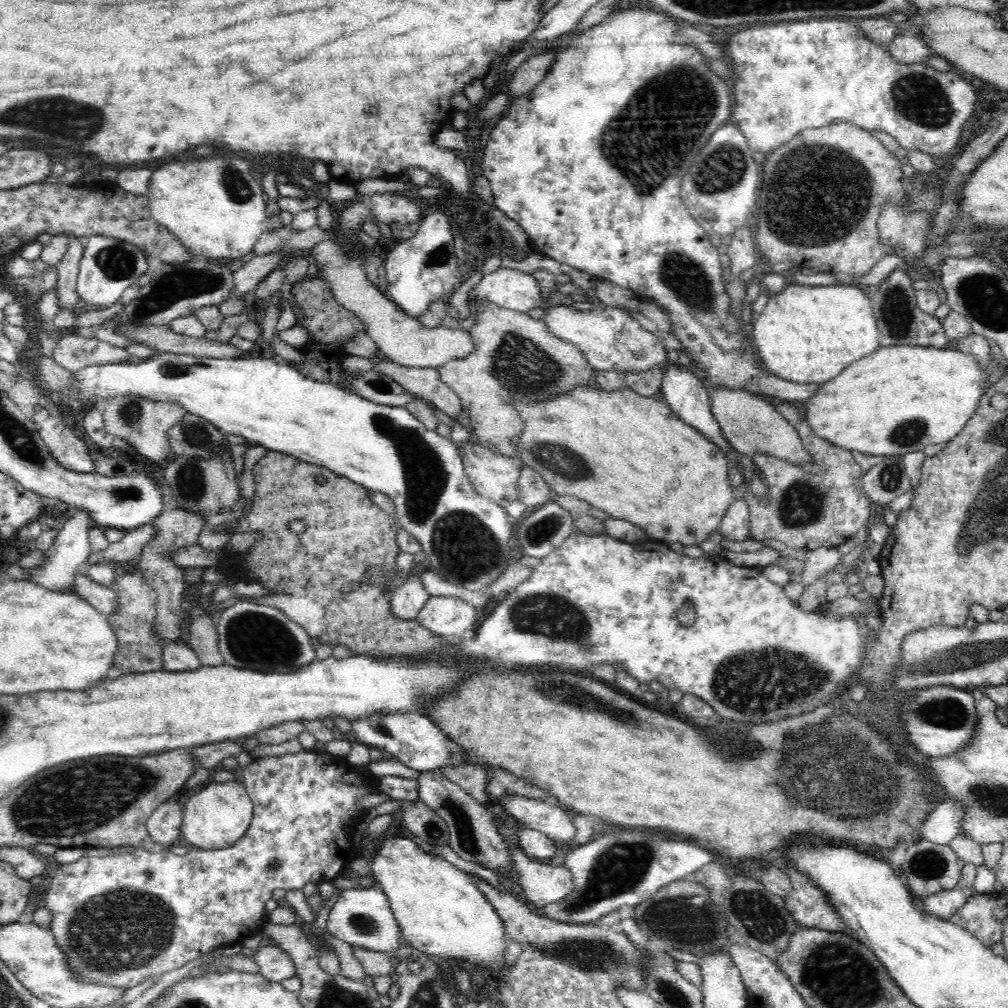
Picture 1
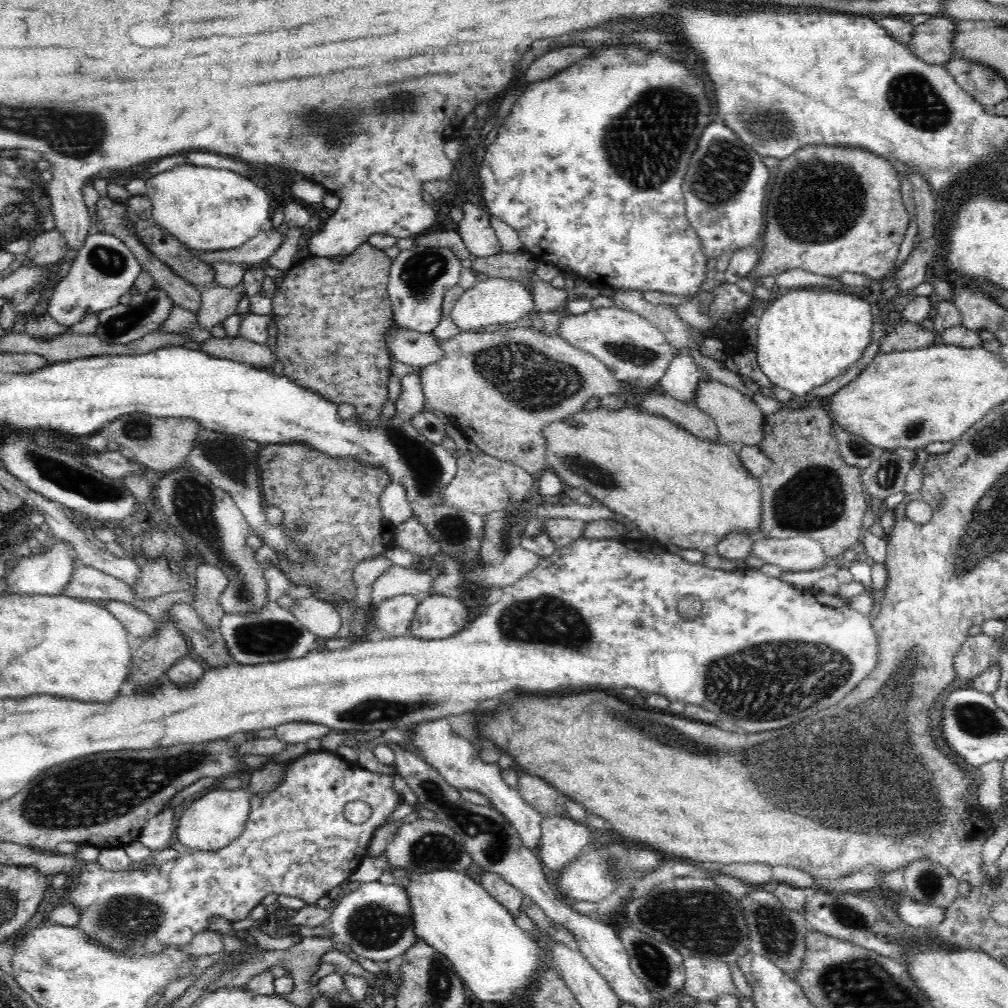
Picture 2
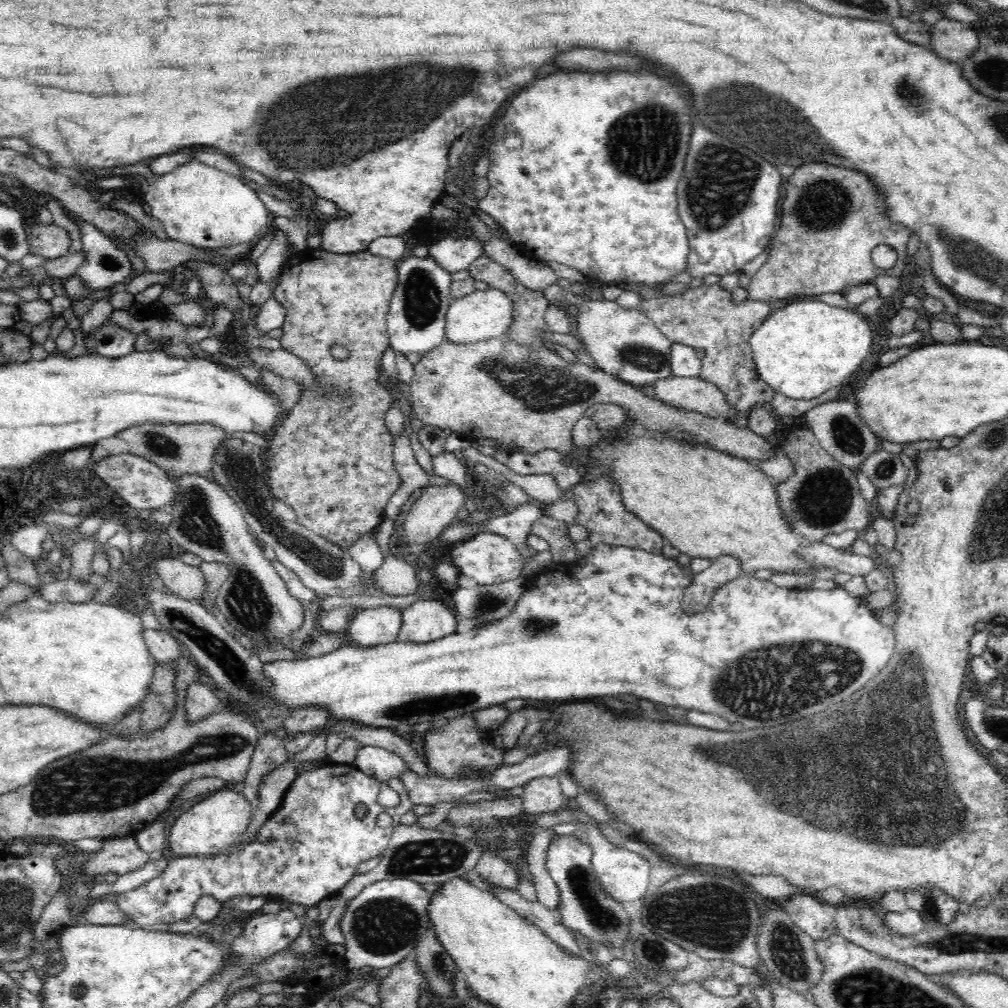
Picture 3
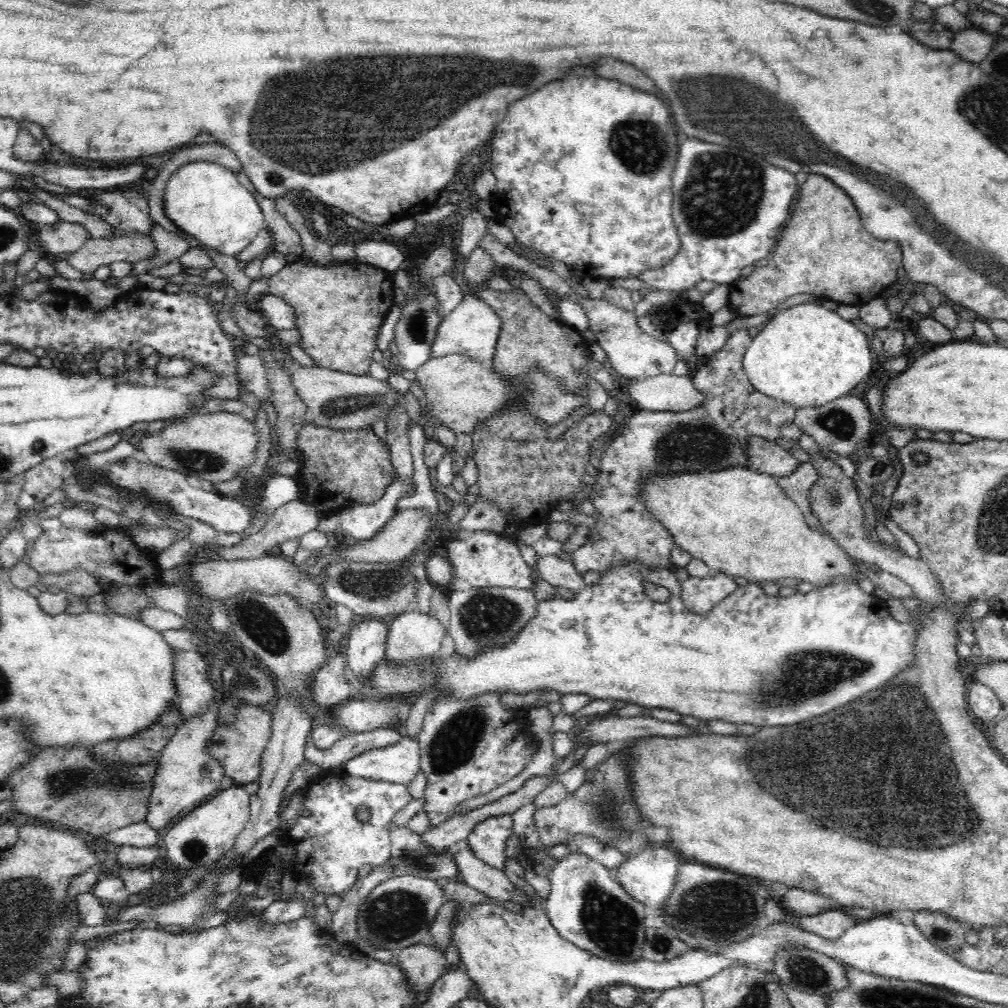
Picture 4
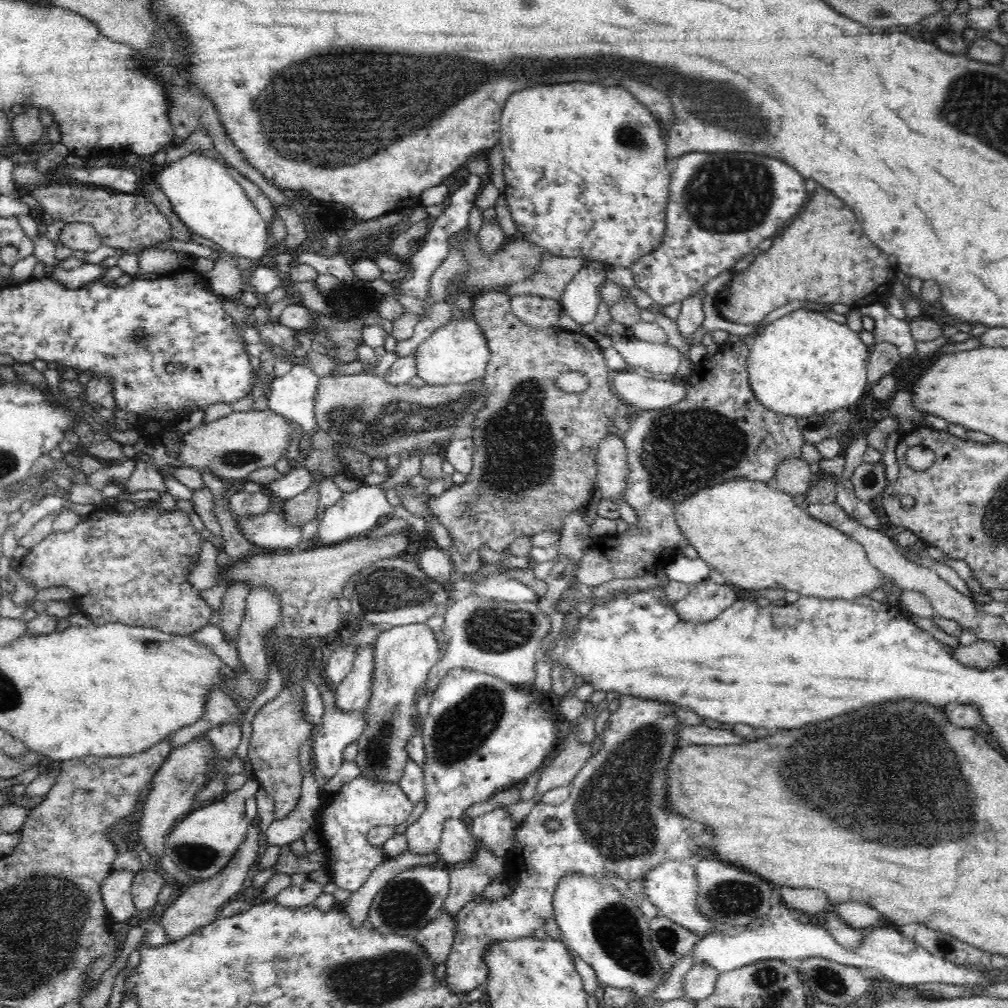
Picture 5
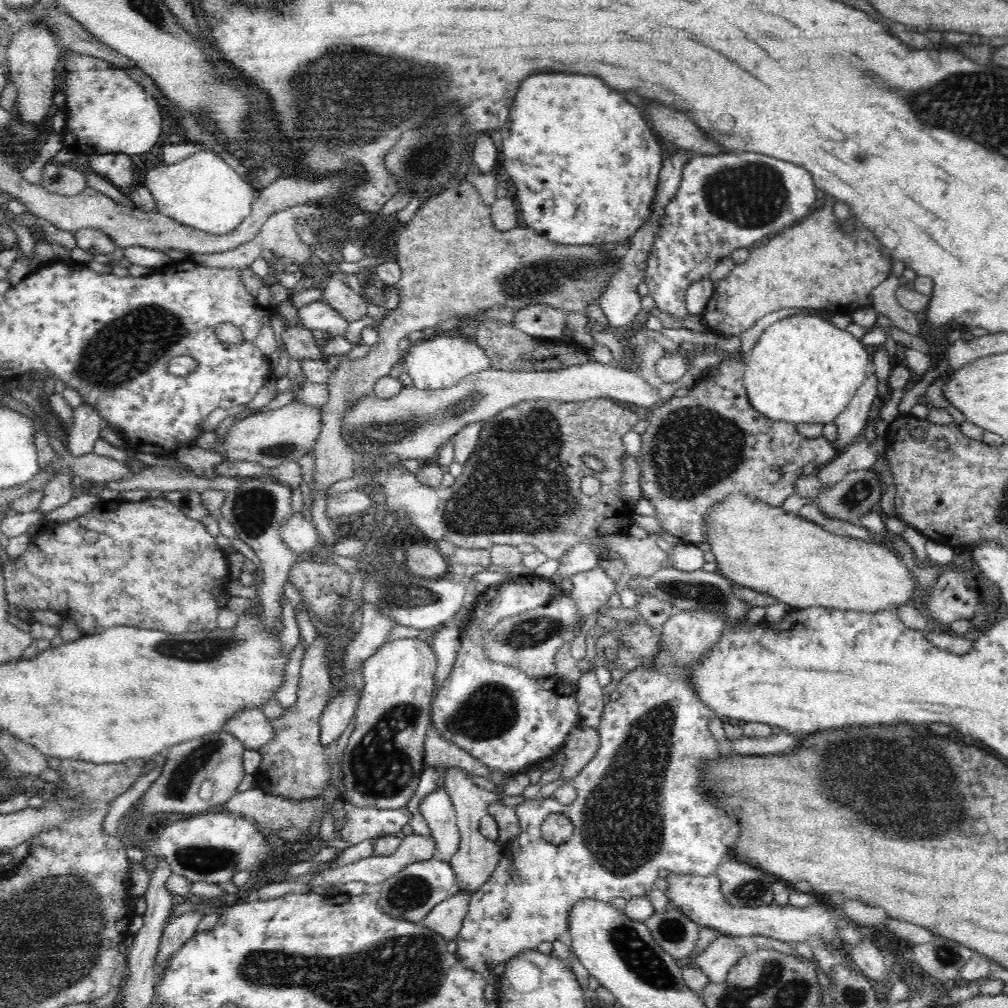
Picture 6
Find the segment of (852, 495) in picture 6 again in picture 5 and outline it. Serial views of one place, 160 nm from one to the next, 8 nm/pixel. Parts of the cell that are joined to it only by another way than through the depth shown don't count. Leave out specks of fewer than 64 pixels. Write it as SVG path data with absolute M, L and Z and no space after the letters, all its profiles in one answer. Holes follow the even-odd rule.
M788 458L780 462L777 468L777 476L769 483L772 489L782 492L804 494L812 483L812 473L809 464L802 458ZM862 462L854 470L851 481L854 494L864 502L869 502L875 496L881 495L886 490L889 482L886 478L884 463L874 464Z

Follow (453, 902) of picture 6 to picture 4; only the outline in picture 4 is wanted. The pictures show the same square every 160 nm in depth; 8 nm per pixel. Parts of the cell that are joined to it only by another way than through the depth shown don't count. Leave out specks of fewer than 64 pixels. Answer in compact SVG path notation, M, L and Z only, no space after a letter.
M427 940L402 949L399 966L406 972L410 989L418 994L432 988L433 984L444 974L447 961L445 954Z

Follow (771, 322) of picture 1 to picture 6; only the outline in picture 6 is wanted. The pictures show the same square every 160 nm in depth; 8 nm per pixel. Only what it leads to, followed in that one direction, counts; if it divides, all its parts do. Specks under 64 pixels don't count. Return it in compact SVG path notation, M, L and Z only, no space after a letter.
M792 315L777 320L763 332L754 348L744 357L744 387L754 410L772 421L791 422L795 425L830 424L851 404L856 391L864 385L872 368L872 360L868 359L868 352L861 340L820 316Z

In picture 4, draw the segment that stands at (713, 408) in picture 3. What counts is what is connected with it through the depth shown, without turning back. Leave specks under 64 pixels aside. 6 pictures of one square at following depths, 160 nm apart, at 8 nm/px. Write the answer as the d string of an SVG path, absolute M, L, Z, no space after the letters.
M689 374L636 379L628 384L628 394L639 410L656 412L692 410L702 406L708 398L694 387Z

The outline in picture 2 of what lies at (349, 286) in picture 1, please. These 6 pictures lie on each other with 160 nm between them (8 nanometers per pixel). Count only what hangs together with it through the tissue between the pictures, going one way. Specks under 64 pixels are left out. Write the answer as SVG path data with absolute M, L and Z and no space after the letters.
M395 325L388 328L387 344L392 361L419 369L440 362L444 356L440 349L440 340L432 333L420 334L405 328L402 330Z

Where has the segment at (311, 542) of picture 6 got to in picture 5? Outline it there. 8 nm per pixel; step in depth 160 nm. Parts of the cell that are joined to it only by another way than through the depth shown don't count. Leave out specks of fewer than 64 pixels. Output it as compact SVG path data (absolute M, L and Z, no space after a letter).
M282 505L256 516L246 518L234 516L234 520L250 543L264 548L294 548L303 541L302 527L300 525L296 527L284 519Z

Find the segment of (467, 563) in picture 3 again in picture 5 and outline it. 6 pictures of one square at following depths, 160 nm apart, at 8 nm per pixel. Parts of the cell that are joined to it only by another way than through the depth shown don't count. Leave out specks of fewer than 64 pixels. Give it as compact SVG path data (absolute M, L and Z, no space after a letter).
M502 567L497 573L478 584L474 593L490 600L504 602L538 602L539 598L532 588L516 579L509 579L503 572Z

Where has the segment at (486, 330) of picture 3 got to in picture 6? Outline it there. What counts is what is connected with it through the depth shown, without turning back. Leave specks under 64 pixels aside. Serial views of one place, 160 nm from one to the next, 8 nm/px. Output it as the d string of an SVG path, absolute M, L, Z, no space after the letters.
M456 332L437 336L434 339L416 337L408 344L404 355L405 367L414 383L420 390L444 390L454 387L460 380L469 375L489 370L492 367L490 358L472 338L466 338Z

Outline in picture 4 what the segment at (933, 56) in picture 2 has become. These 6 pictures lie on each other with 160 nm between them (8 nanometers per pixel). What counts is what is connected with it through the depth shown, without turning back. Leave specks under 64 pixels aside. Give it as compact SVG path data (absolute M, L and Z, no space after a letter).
M971 26L954 34L950 49L964 60L980 64L994 48L994 40L984 30L971 29Z

